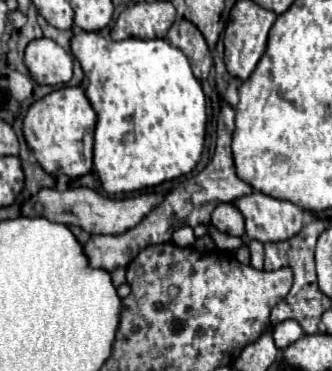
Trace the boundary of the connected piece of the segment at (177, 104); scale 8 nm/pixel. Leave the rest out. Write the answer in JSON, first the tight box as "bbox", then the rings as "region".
{"bbox":[70,31,206,193],"region":[[[72,31],[70,51],[88,77],[86,97],[98,121],[94,171],[106,193],[132,193],[188,175],[202,157],[206,97],[186,55],[164,39],[112,41],[96,31]]]}

